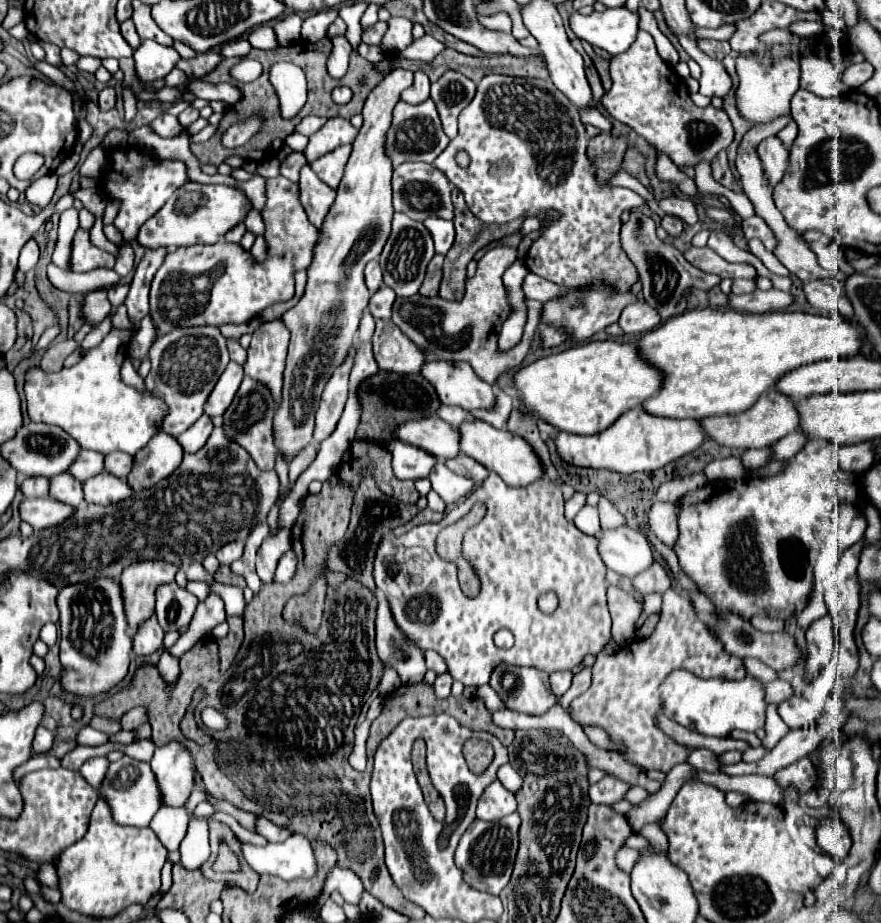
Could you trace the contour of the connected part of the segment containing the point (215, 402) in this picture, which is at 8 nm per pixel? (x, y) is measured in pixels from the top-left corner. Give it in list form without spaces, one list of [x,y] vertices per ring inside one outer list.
[[[229,362],[229,366],[225,368],[225,372],[221,374],[219,382],[215,384],[213,392],[209,394],[209,398],[205,402],[205,414],[207,416],[221,416],[229,408],[241,380],[243,380],[243,368],[239,364]]]

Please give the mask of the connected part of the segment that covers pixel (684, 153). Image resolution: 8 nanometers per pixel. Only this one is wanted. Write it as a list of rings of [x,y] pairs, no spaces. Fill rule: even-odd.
[[[639,32],[635,42],[629,46],[627,52],[615,56],[611,60],[609,66],[611,72],[611,80],[613,80],[613,88],[609,92],[603,94],[601,98],[601,106],[609,112],[611,118],[631,126],[633,130],[637,130],[639,136],[643,136],[649,144],[657,146],[657,150],[665,152],[671,156],[671,160],[679,166],[679,168],[695,168],[701,160],[705,162],[713,162],[717,158],[717,154],[721,150],[725,150],[731,142],[733,142],[733,126],[725,114],[725,110],[715,110],[713,106],[707,108],[699,108],[693,104],[693,100],[689,98],[689,90],[685,86],[685,80],[673,70],[671,64],[667,64],[659,52],[657,46],[653,42],[653,36],[647,32]]]

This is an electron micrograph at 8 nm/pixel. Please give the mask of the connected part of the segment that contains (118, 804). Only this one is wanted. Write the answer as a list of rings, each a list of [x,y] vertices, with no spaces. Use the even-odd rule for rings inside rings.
[[[123,756],[117,762],[109,764],[109,770],[101,782],[99,794],[111,808],[111,816],[121,826],[149,826],[155,812],[161,808],[161,798],[157,796],[157,782],[149,764],[137,762],[129,756]]]

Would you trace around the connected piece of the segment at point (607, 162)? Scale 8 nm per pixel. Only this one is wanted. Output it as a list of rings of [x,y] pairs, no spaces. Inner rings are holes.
[[[601,132],[599,136],[591,138],[587,146],[587,156],[593,164],[597,164],[597,180],[601,180],[603,184],[609,182],[615,176],[615,172],[619,172],[625,152],[627,152],[625,136]]]

